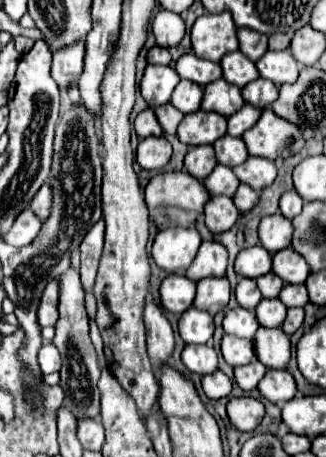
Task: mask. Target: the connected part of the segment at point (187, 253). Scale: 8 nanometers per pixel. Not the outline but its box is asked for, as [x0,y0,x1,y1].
[152,225,202,273]

